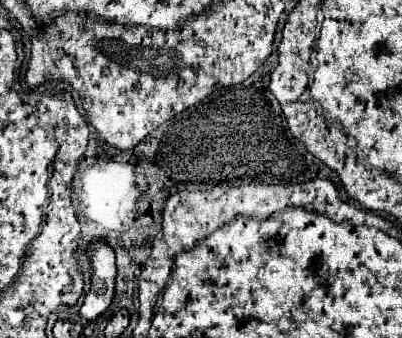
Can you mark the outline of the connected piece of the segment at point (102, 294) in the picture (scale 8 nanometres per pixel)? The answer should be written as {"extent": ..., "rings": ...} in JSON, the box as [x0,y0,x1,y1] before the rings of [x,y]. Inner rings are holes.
{"extent":[78,242,116,320],"rings":[[[94,242],[90,244],[88,252],[94,274],[90,292],[84,296],[84,304],[78,310],[78,314],[84,320],[96,320],[100,314],[106,312],[114,298],[114,280],[116,280],[116,260],[114,250],[108,244]]]}

